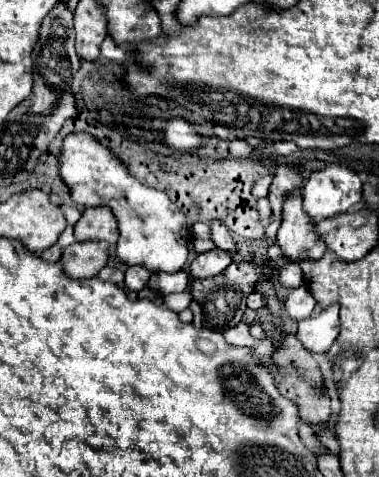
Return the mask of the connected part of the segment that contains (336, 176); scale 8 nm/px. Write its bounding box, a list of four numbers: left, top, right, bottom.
[303,163,363,221]

